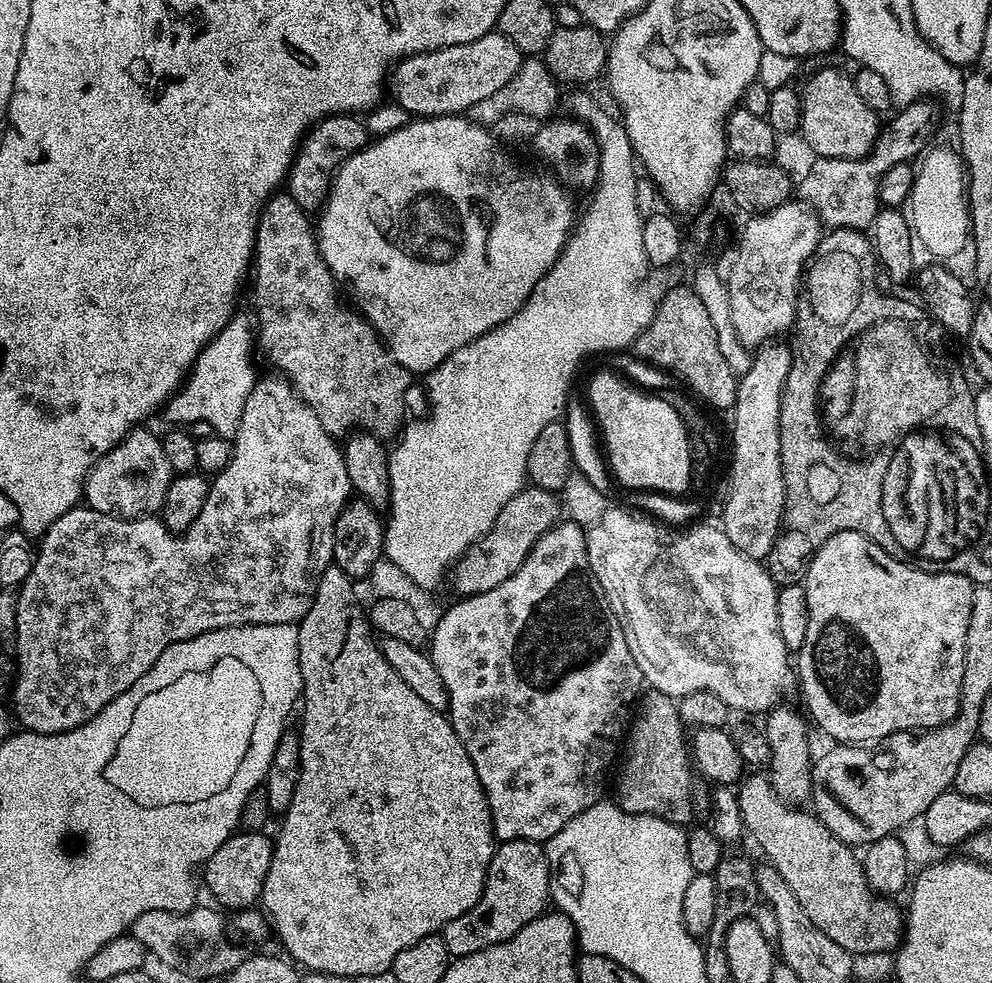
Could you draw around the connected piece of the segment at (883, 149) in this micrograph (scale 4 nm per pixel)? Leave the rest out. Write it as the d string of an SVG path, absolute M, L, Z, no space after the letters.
M931 99L916 100L912 104L905 104L891 117L892 121L885 123L880 129L880 135L876 137L876 145L862 160L850 158L816 158L811 162L812 169L804 176L804 181L799 181L798 192L801 192L803 203L807 204L820 218L821 225L829 229L854 228L859 230L871 229L877 212L882 205L880 202L880 179L890 166L906 164L915 161L929 147L928 139L936 128L936 108Z

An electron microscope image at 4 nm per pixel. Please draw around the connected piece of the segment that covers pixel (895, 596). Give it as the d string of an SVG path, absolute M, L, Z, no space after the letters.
M839 532L830 537L808 561L803 576L806 610L810 610L810 623L806 626L806 642L795 657L794 668L798 673L798 692L800 688L801 694L804 695L804 704L808 707L807 715L815 727L817 724L832 742L868 746L871 745L871 740L887 741L895 732L937 728L954 719L960 709L966 654L966 626L970 626L970 598L974 587L967 576L953 572L927 572L915 568L913 564L896 560L886 550L879 548L873 540L857 532Z

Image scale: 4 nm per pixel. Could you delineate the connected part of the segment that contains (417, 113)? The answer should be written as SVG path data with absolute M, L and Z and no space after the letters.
M493 30L482 38L474 38L474 42L405 56L391 69L390 96L405 112L416 118L464 114L478 102L498 94L498 90L505 88L518 74L521 63L522 53L518 50L518 46L514 46L514 42L510 42L510 38L503 36L500 31Z

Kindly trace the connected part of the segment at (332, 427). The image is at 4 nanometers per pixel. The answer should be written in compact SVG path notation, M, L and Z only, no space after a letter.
M277 191L264 203L264 211L256 227L254 253L254 320L258 325L259 351L261 348L268 355L269 362L277 368L273 369L296 389L296 393L311 406L324 429L333 437L343 437L359 428L381 438L395 437L405 423L404 399L408 396L410 374L388 353L375 328L359 311L340 301L341 289L322 258L313 221L311 224L308 220L311 220L309 213L300 208L287 191Z

